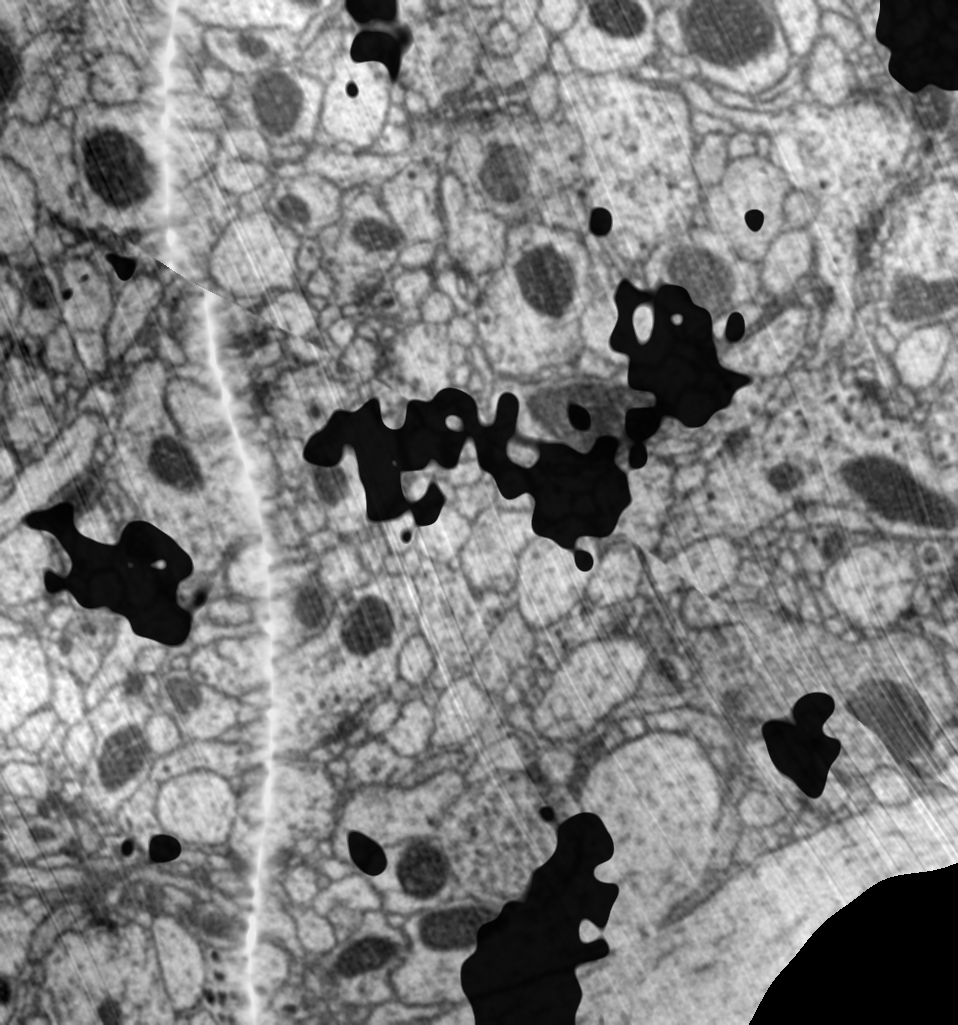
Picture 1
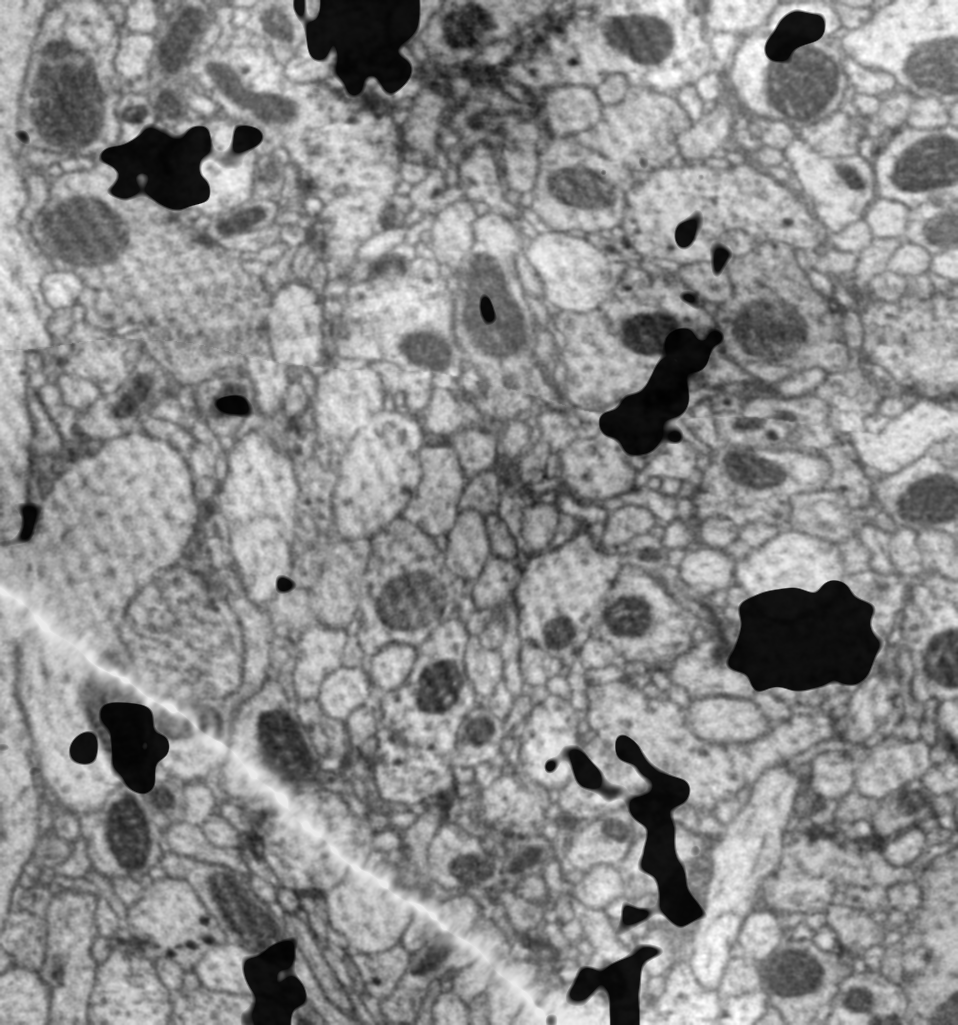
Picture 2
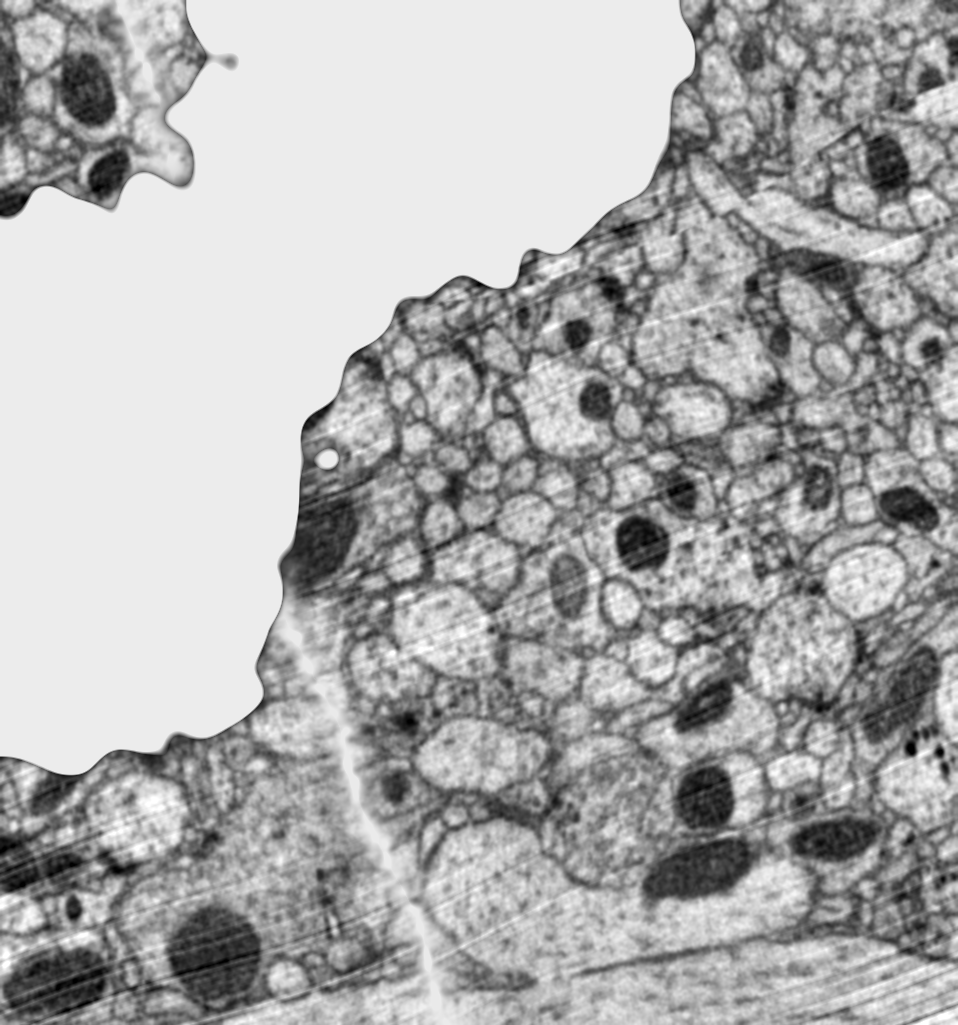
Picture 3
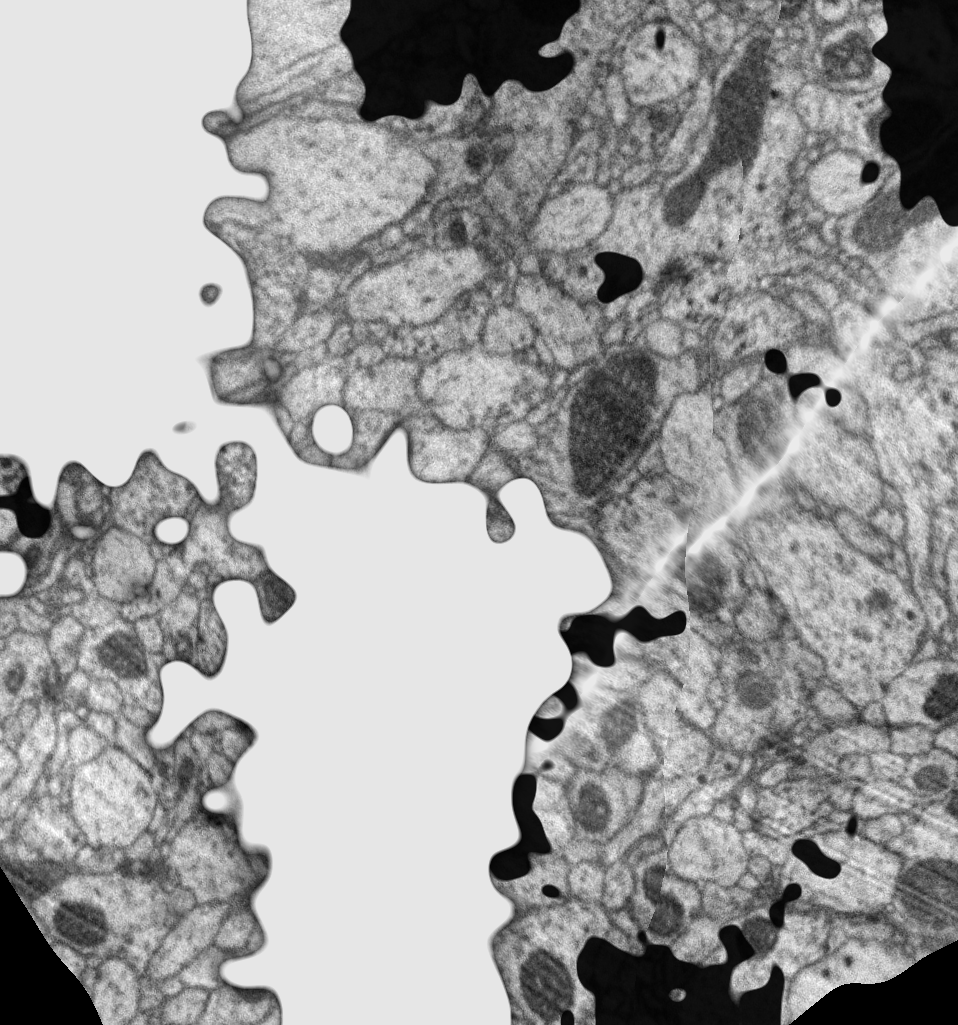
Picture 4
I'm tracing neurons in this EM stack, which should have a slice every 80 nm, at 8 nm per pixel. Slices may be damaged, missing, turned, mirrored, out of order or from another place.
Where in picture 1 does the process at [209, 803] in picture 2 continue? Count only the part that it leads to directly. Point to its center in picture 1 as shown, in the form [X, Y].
[351, 890]

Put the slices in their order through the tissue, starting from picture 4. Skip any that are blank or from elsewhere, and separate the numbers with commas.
4, 1, 3, 2

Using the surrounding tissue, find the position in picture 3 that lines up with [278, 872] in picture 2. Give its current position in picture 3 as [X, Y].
[845, 667]

